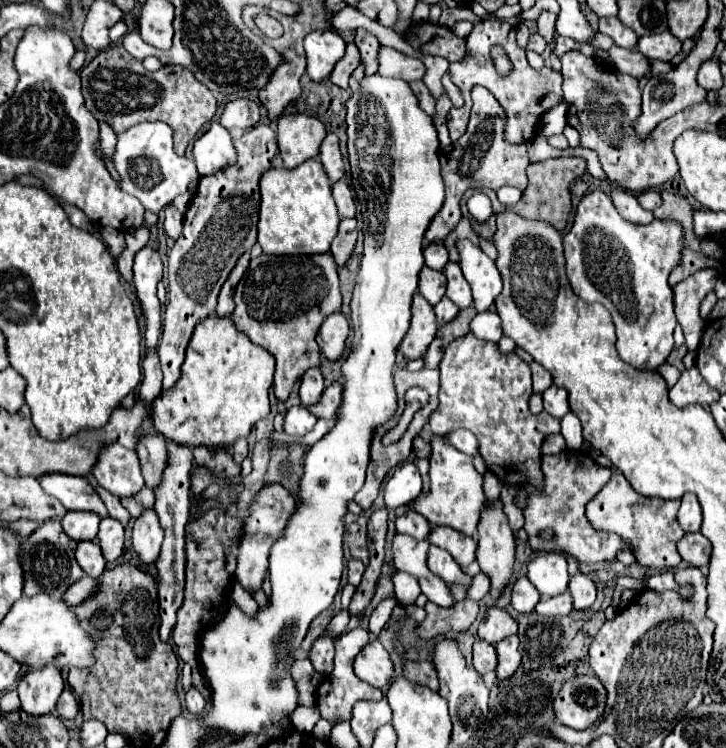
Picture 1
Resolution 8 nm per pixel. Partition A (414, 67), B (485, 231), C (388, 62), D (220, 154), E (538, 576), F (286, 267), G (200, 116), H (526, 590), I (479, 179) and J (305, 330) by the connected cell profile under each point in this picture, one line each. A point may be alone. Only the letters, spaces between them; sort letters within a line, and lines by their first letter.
A C
B
D
E
F J
G
H
I

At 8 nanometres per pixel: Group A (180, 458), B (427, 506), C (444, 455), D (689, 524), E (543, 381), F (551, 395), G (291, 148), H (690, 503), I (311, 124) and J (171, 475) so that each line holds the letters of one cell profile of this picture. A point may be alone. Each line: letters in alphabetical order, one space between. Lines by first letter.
A J
B C
D H
E
F
G I

